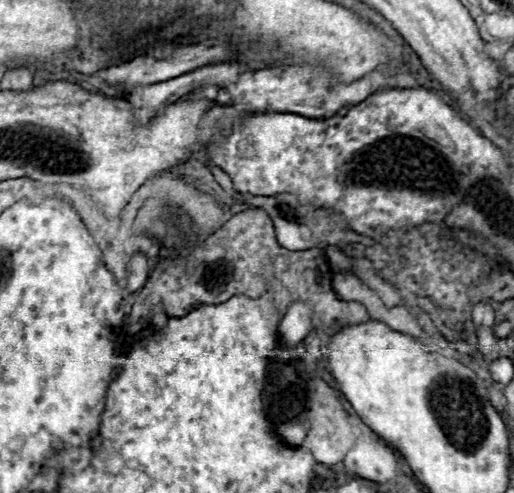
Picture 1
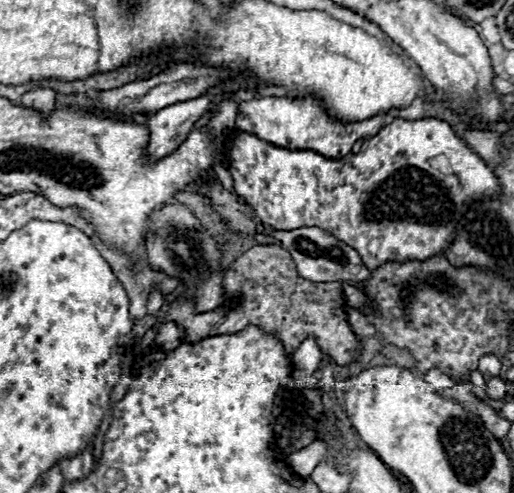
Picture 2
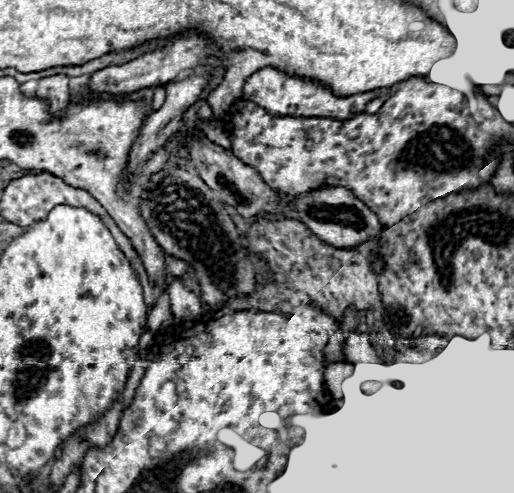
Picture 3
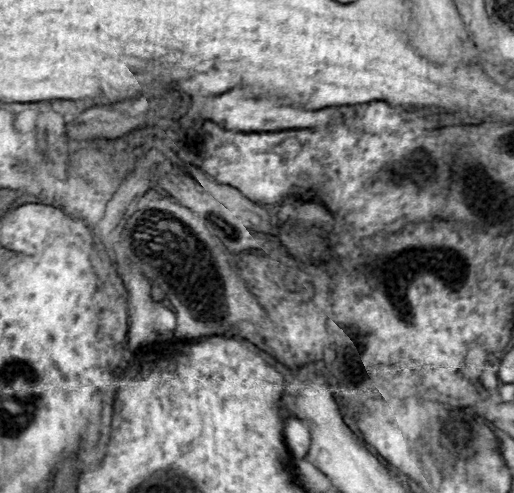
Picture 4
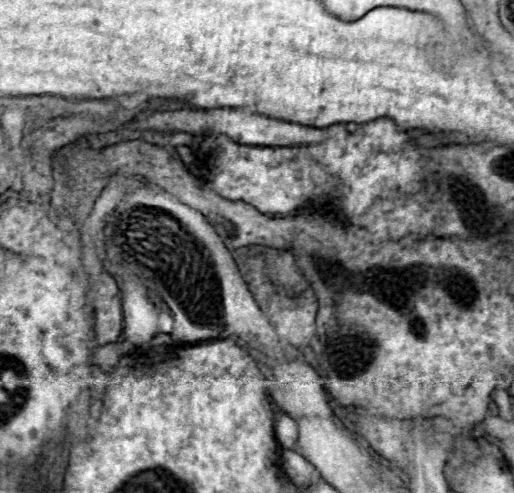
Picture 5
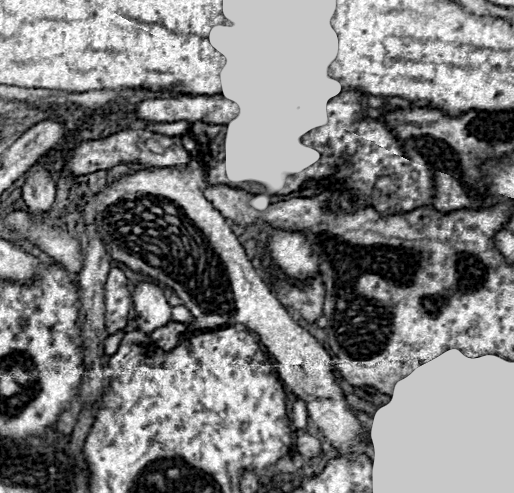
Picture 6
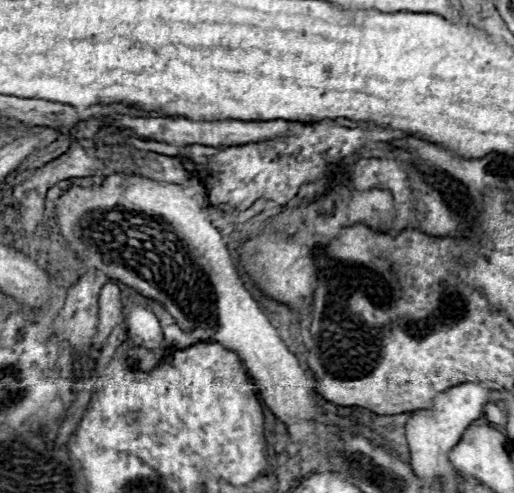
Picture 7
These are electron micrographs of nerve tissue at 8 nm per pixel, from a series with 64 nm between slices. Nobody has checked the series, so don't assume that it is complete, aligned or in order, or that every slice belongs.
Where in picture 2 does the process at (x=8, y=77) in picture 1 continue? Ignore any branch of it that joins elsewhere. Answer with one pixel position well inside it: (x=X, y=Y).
(x=44, y=101)

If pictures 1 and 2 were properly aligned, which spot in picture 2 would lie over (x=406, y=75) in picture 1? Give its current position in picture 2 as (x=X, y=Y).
(x=420, y=107)

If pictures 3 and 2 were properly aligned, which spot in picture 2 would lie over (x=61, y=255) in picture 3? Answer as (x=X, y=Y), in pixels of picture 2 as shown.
(x=38, y=269)

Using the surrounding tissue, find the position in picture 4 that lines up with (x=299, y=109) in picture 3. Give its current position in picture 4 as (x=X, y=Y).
(x=275, y=121)

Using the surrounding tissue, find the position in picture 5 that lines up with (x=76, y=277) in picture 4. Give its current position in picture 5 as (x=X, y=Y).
(x=66, y=275)

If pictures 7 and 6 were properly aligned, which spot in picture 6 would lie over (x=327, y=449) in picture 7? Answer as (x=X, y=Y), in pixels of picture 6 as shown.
(x=346, y=428)

